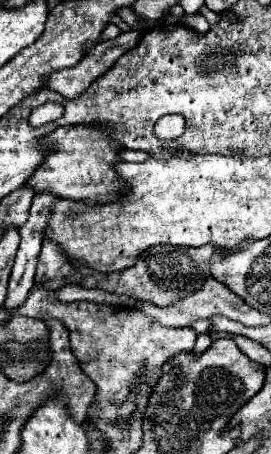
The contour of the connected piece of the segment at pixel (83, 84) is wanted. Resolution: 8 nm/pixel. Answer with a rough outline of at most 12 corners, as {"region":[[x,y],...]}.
{"region":[[138,31],[102,41],[78,65],[50,73],[44,87],[74,99],[126,49]]}

